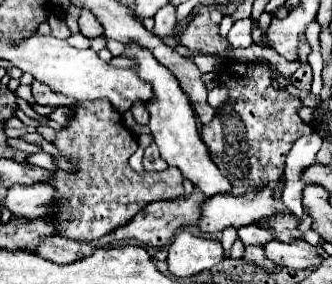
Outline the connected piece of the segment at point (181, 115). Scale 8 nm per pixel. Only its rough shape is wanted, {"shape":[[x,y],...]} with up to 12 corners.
{"shape":[[148,48],[124,56],[152,84],[150,132],[168,166],[208,198],[228,180],[210,160],[188,96]]}

